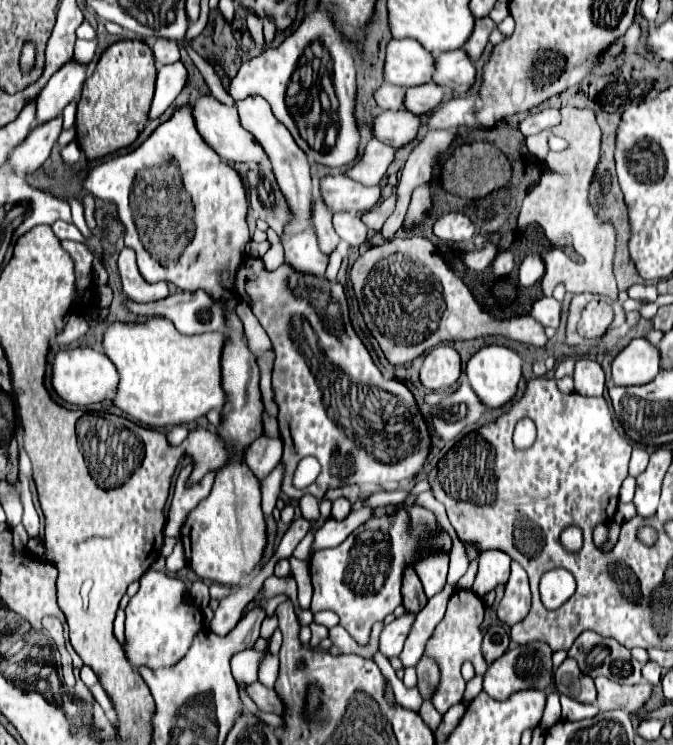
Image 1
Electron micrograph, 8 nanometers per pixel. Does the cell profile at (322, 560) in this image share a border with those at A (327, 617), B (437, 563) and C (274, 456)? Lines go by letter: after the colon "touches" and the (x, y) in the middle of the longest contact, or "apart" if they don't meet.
A: touches (330, 610)
B: touches (430, 552)
C: apart

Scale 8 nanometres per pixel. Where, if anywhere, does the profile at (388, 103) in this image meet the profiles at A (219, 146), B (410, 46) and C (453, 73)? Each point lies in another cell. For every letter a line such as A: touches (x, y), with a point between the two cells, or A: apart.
A: apart
B: touches (395, 85)
C: apart

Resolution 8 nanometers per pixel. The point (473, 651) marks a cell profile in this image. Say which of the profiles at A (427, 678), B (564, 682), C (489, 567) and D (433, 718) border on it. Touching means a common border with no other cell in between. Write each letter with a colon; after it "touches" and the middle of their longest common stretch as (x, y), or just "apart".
A: touches (439, 674)
B: apart
C: touches (475, 594)
D: touches (435, 708)

